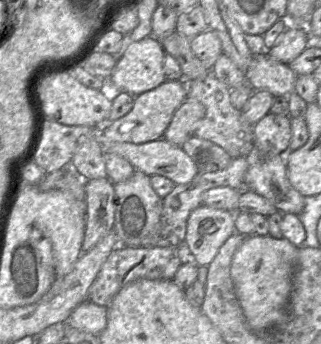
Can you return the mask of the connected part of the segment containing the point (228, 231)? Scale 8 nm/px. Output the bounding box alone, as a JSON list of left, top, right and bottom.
[184,205,235,266]

